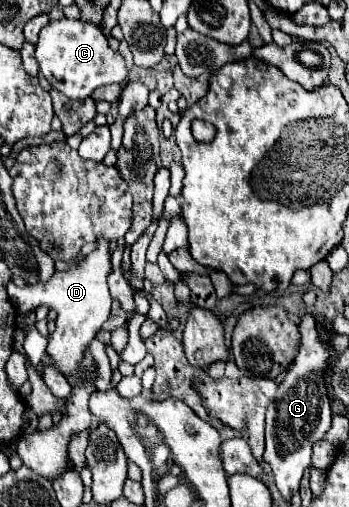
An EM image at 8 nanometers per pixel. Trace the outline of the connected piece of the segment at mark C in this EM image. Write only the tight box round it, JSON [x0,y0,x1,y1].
[36,19,128,101]

